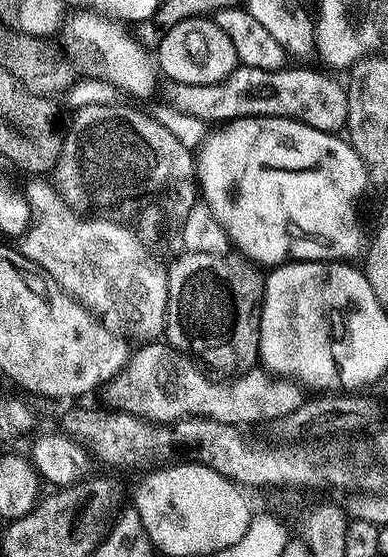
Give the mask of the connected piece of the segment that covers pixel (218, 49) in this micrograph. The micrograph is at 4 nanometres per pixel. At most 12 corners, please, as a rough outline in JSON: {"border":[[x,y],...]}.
{"border":[[184,21],[155,60],[181,85],[225,81],[240,61],[227,33]]}

